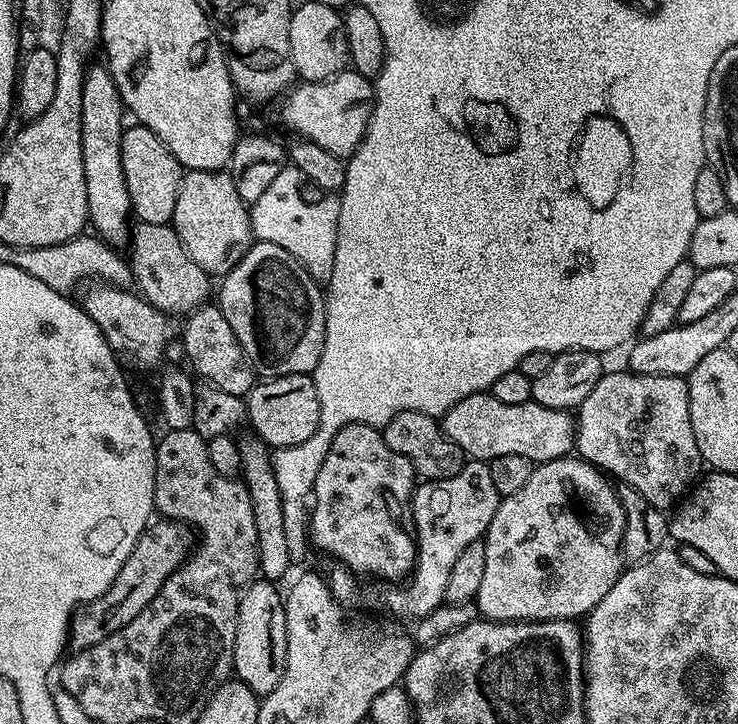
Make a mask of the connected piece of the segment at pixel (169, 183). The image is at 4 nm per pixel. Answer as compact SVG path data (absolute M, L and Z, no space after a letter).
M141 124L125 127L122 134L122 170L126 174L132 216L141 224L171 224L182 169L174 154L170 154L166 142L162 142L154 130L143 128Z

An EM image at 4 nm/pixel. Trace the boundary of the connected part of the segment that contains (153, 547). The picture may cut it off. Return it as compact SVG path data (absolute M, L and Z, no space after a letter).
M165 518L157 519L149 523L143 534L138 538L134 550L130 550L130 558L122 562L122 570L110 582L110 586L98 598L94 598L88 604L82 604L72 614L68 625L67 643L72 652L81 652L90 646L98 646L102 638L114 634L114 630L122 630L126 622L134 622L150 602L162 590L166 578L174 574L184 565L185 560L194 551L194 532L188 525L180 523L179 520Z

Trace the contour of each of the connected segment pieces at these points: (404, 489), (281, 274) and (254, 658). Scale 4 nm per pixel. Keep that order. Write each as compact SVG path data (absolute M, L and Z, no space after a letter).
M346 422L340 427L338 434L334 434L334 438L330 442L330 450L322 462L322 470L318 470L314 499L310 504L311 543L315 547L317 544L326 555L333 556L336 559L335 563L337 565L347 568L350 572L357 574L365 572L368 576L377 576L380 582L403 581L416 567L416 527L414 526L414 514L412 513L412 493L415 492L417 483L418 477L416 471L412 469L412 464L406 458L402 458L402 454L394 454L394 450L390 450L390 446L386 446L383 431L377 425Z
M256 240L252 249L242 258L242 262L238 262L238 266L234 266L234 270L230 270L219 281L220 284L220 300L218 299L218 307L220 313L226 318L226 322L230 322L230 330L234 330L234 334L238 338L238 342L242 346L242 350L248 356L248 362L252 365L257 373L265 372L265 377L273 376L303 376L316 371L318 366L318 358L322 358L322 346L324 345L324 335L326 334L326 310L324 309L325 293L322 291L321 285L311 276L301 264L300 260L294 254L288 253L282 247L275 245L273 242Z
M263 578L249 584L240 603L240 613L234 634L234 662L232 671L235 679L241 680L255 696L271 694L282 682L286 670L286 610L284 596L275 583Z

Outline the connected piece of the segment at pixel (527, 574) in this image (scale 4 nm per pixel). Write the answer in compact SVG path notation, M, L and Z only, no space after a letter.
M569 454L560 460L536 464L534 474L518 494L501 499L484 534L486 571L474 601L485 620L571 620L579 621L606 598L622 571L624 508L613 481L587 460Z

